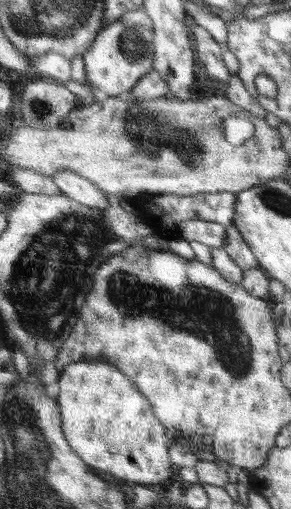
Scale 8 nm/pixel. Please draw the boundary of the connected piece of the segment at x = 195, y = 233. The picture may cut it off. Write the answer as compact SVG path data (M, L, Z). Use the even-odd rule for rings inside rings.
M186 220L180 224L180 239L198 241L210 249L225 246L226 226L210 220Z

